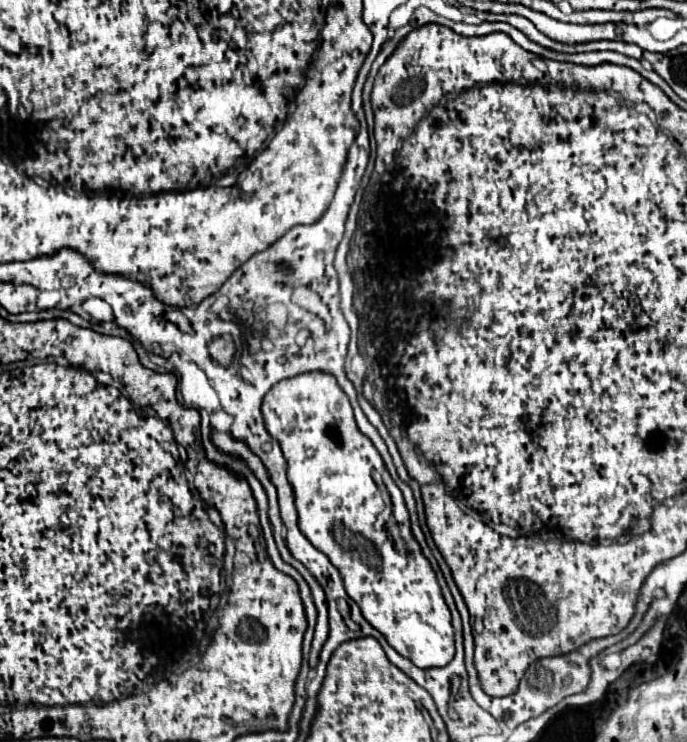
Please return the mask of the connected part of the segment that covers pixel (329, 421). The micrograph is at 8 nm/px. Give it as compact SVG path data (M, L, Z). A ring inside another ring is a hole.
M324 371L300 373L290 379L278 381L264 397L262 405L264 425L272 437L282 447L282 453L288 461L288 481L292 483L296 509L298 509L298 527L304 537L320 549L332 565L340 571L344 579L346 593L358 603L364 619L378 629L388 643L406 659L410 659L420 669L444 667L454 657L454 627L452 615L444 601L438 583L414 583L410 581L406 557L398 553L394 539L388 531L376 531L376 519L384 511L384 497L374 475L382 477L390 497L402 497L400 489L394 485L390 473L384 467L384 461L378 449L364 437L354 421L354 413L346 393L340 389L336 377Z

